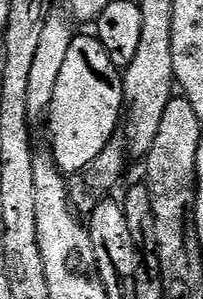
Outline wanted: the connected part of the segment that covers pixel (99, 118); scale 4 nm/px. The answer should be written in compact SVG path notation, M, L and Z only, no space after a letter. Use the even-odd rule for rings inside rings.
M76 33L72 37L69 52L65 55L65 64L61 68L61 76L57 76L57 88L53 88L51 109L45 115L45 121L51 125L50 152L59 169L67 176L93 164L93 160L101 156L101 148L105 148L105 144L109 144L109 140L120 129L121 115L125 110L123 75L120 67L115 66L113 60L109 60L109 52L101 48L99 39L90 33L87 34Z

